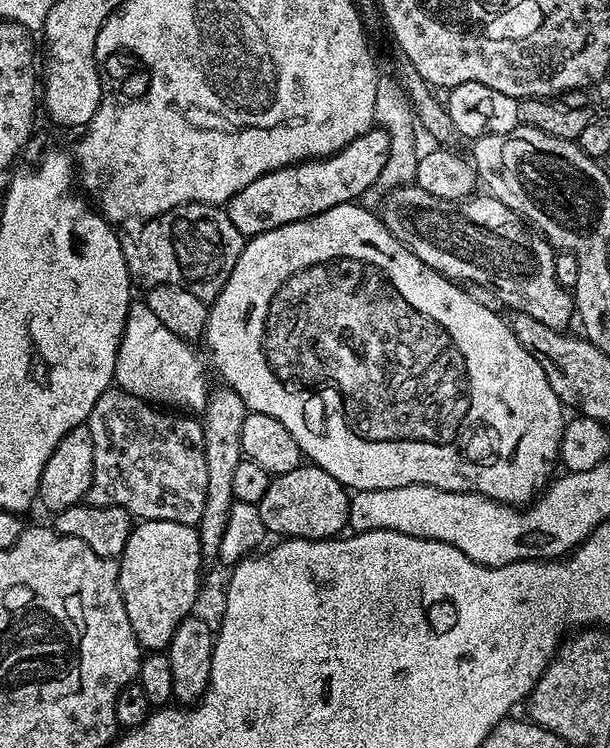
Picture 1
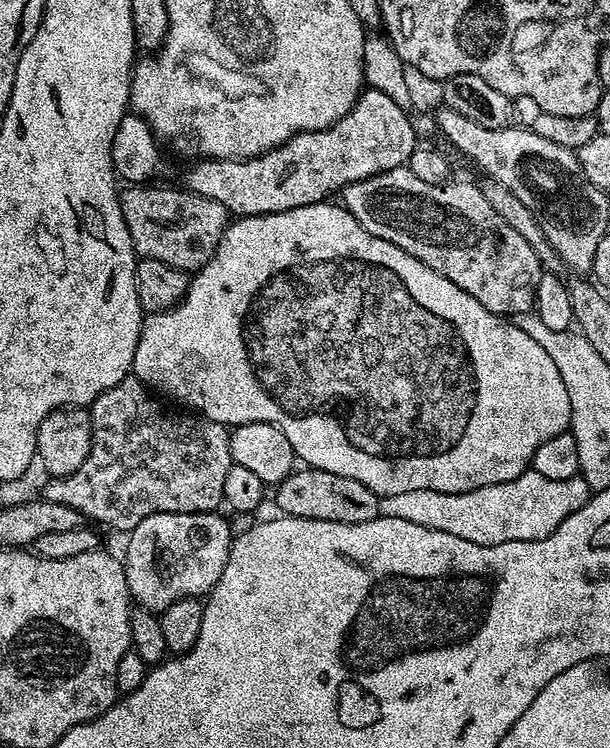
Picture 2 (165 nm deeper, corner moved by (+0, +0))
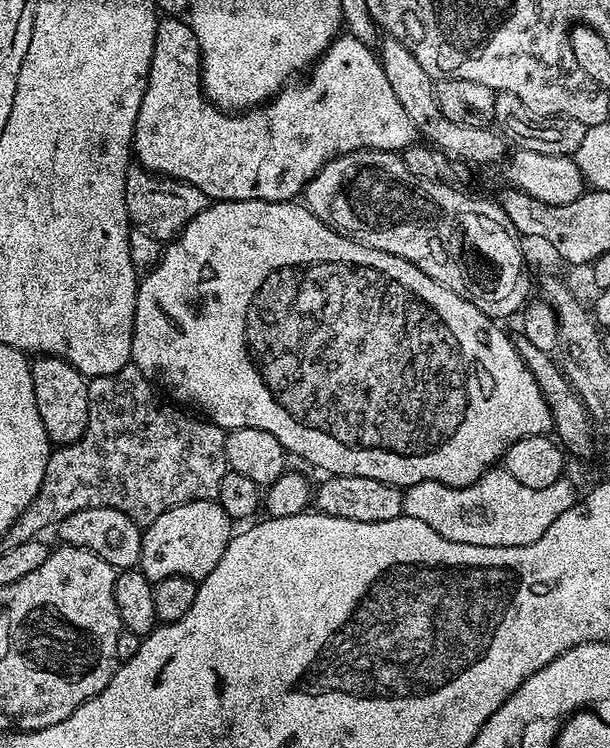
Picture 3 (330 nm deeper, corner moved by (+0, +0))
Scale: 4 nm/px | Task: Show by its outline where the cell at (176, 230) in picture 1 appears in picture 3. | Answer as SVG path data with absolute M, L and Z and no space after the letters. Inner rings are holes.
M132 166L128 169L126 182L126 210L128 219L135 227L146 230L161 242L171 242L180 235L180 231L202 210L209 206L209 198L189 184L180 180L169 180L159 174L150 174L145 168Z

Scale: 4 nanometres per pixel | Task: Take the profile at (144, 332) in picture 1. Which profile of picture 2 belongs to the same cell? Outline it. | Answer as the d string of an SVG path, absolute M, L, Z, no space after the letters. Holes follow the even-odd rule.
M336 202L233 219L224 229L215 256L191 277L183 300L145 319L138 350L134 350L132 372L135 379L152 390L165 388L178 403L189 404L192 407L189 409L198 410L205 420L225 426L250 422L278 426L278 430L290 438L290 446L307 467L354 478L354 482L370 486L378 497L403 494L406 490L469 492L487 484L510 482L529 471L534 450L538 450L542 442L569 431L571 422L569 395L553 359L511 319L495 316L482 302L466 294L466 290L454 286L450 278L435 272L406 250L370 234L347 208L332 203Z

